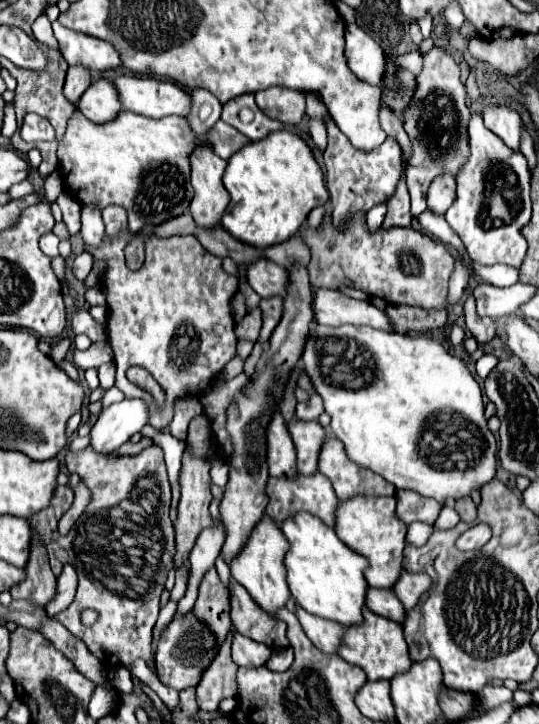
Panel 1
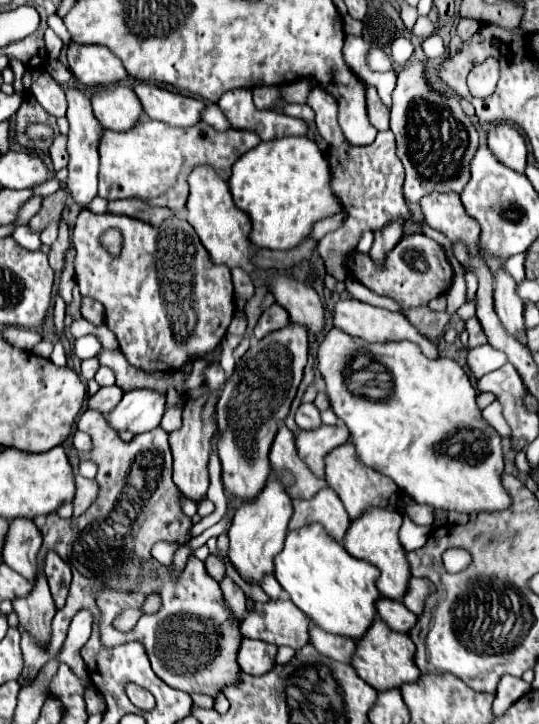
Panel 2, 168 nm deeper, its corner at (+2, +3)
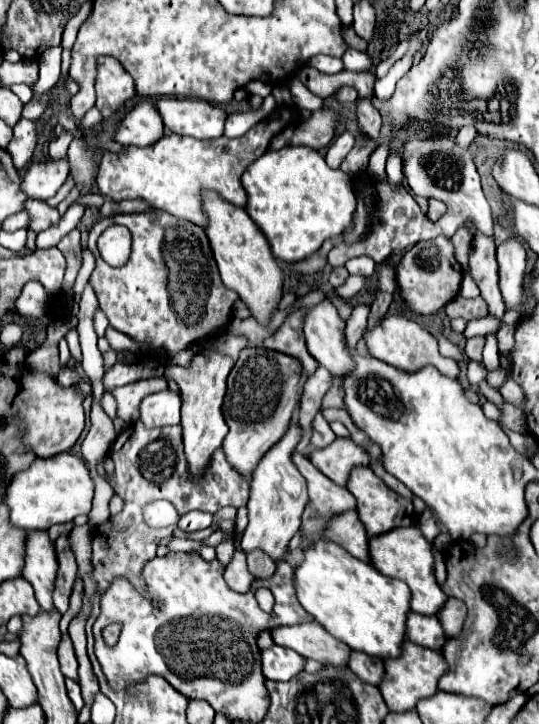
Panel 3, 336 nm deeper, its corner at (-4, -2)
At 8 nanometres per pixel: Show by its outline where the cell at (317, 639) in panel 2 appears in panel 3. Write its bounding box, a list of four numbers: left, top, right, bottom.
[348,651,384,685]

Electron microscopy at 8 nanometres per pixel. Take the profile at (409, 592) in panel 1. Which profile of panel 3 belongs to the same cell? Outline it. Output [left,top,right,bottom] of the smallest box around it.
[436,597,468,637]

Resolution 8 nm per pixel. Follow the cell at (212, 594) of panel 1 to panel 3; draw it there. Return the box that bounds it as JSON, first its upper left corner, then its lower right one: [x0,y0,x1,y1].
[216,539,236,565]

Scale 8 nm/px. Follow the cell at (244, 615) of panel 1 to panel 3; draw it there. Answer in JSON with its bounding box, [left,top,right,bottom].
[272,623,352,667]

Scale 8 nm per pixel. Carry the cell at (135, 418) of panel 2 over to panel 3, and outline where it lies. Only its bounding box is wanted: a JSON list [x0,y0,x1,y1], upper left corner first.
[142,391,182,427]

